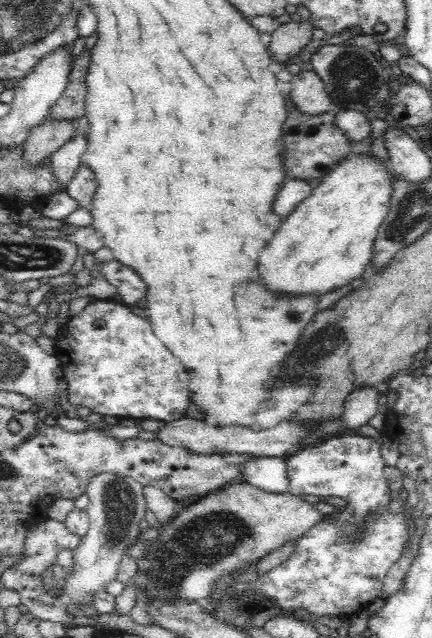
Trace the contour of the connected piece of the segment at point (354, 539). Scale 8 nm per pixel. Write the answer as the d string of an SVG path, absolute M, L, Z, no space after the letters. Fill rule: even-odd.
M343 432L338 437L328 437L316 447L308 447L287 461L287 476L291 494L315 495L325 498L339 497L347 501L345 509L325 516L296 541L295 551L281 565L269 569L253 584L254 593L279 608L298 614L334 615L338 618L357 615L376 597L382 596L389 568L400 559L408 543L405 515L391 515L387 505L392 491L384 475L384 461L380 455L381 441Z

